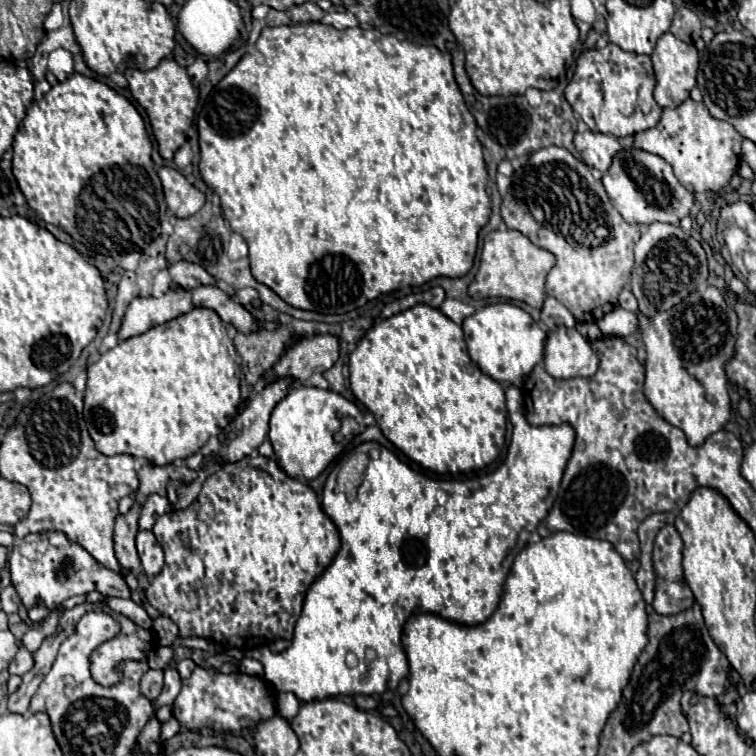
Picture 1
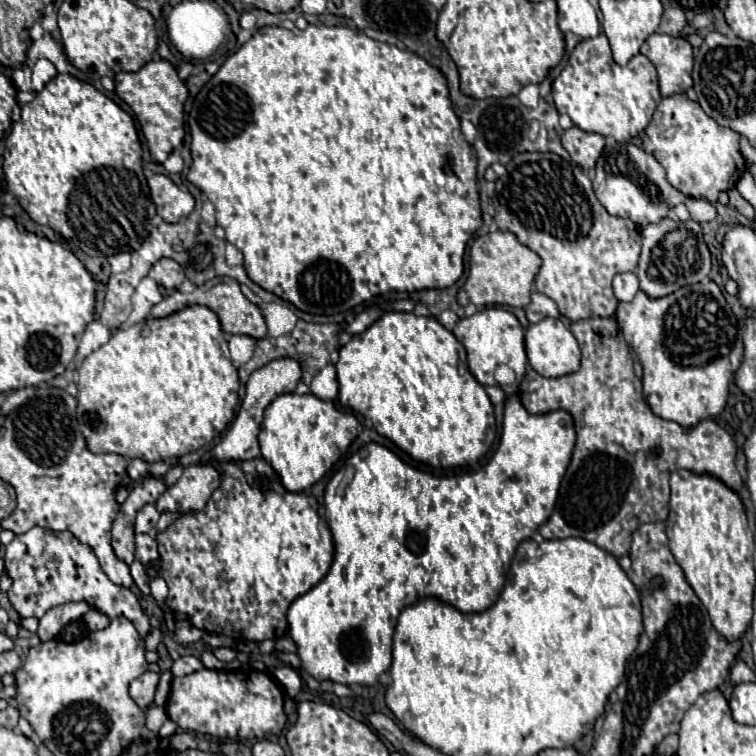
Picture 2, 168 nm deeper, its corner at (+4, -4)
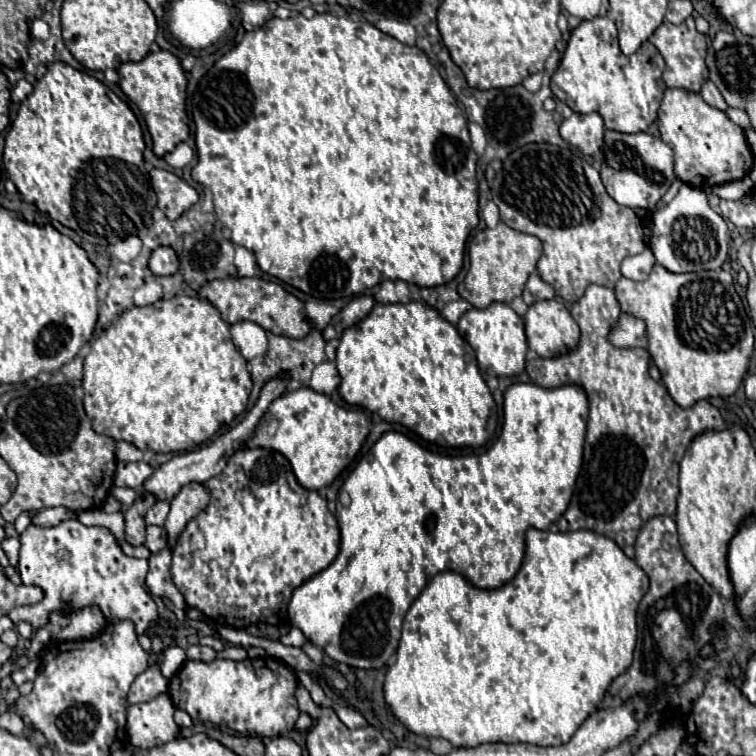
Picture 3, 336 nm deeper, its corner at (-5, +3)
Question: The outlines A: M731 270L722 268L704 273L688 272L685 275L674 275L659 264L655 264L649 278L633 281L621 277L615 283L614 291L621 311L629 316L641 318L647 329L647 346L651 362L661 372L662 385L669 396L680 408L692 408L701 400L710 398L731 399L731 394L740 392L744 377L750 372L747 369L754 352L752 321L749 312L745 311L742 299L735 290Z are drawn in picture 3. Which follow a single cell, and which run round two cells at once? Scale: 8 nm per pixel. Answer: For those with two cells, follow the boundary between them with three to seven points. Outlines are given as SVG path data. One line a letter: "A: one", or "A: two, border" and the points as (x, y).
A: one

